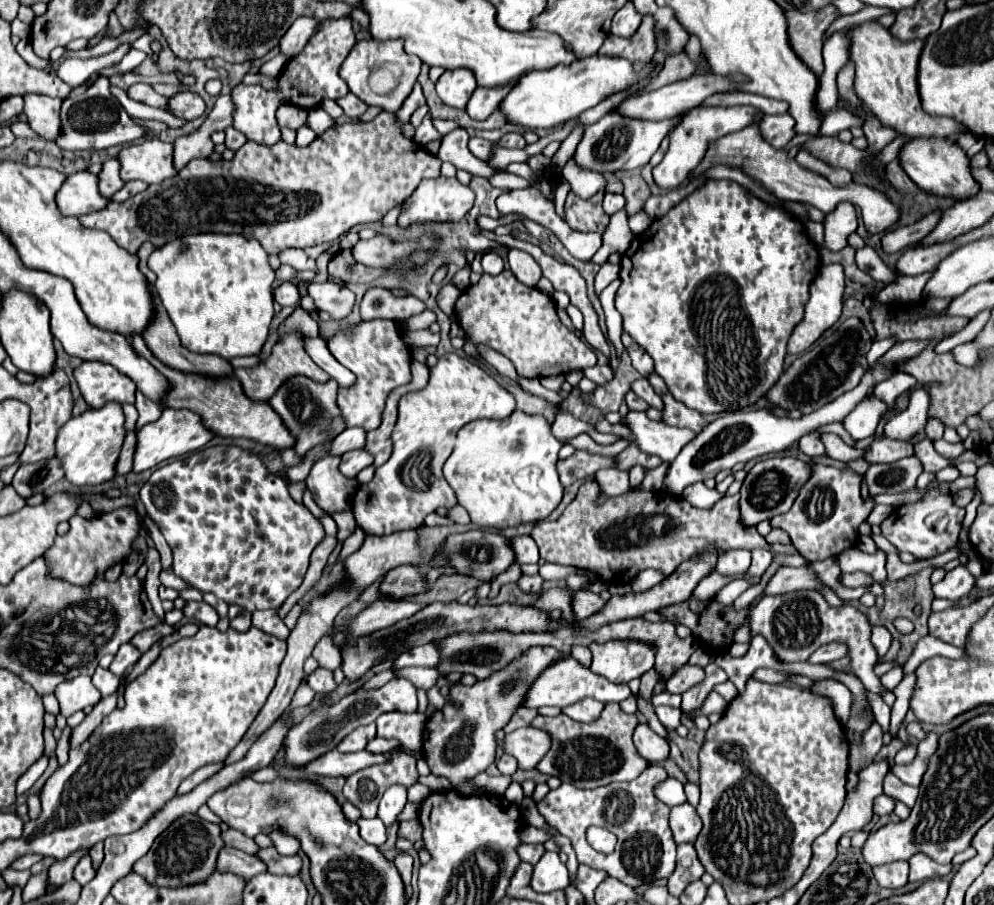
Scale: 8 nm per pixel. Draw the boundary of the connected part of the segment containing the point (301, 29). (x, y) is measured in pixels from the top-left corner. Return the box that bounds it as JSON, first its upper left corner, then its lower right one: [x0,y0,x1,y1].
[280,16,318,56]

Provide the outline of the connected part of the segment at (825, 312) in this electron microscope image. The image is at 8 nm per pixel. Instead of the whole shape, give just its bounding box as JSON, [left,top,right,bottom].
[788,264,844,354]

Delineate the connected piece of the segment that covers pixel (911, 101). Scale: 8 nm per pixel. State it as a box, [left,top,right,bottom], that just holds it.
[846,20,966,138]

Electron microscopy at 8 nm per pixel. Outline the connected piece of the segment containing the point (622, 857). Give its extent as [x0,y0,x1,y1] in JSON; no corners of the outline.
[538,764,676,888]

